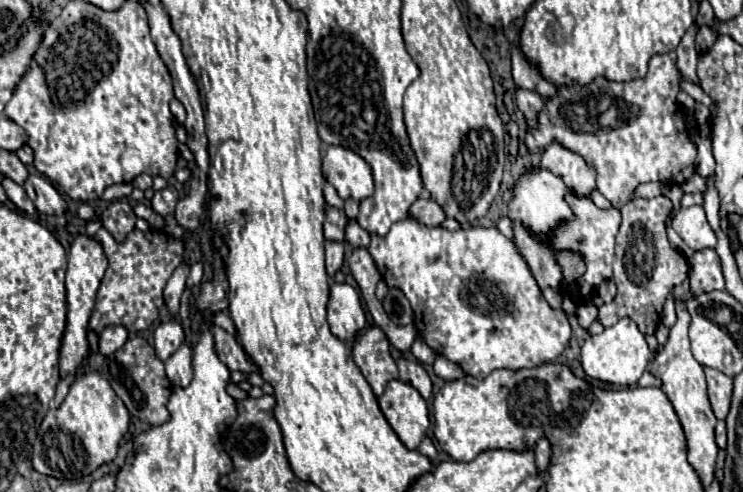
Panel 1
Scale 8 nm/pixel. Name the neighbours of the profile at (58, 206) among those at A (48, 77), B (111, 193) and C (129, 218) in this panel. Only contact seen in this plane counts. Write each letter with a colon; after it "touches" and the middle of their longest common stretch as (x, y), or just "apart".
A: touches (54, 185)
B: apart
C: apart

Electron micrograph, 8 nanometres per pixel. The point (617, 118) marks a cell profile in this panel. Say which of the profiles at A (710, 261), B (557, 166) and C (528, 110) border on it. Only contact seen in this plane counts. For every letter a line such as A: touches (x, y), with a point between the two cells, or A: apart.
A: apart
B: touches (578, 154)
C: touches (541, 110)

